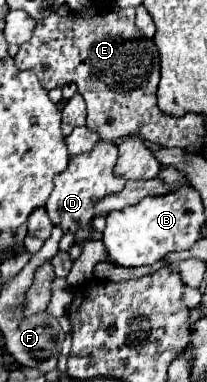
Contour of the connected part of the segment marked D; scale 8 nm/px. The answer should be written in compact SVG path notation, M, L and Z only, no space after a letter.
M98 142L94 150L86 154L72 156L68 162L68 168L60 172L54 178L54 190L46 202L46 212L54 224L58 224L64 232L74 232L78 224L86 226L94 218L94 202L118 192L124 188L124 180L118 180L114 176L114 164L116 164L116 146L108 142Z

